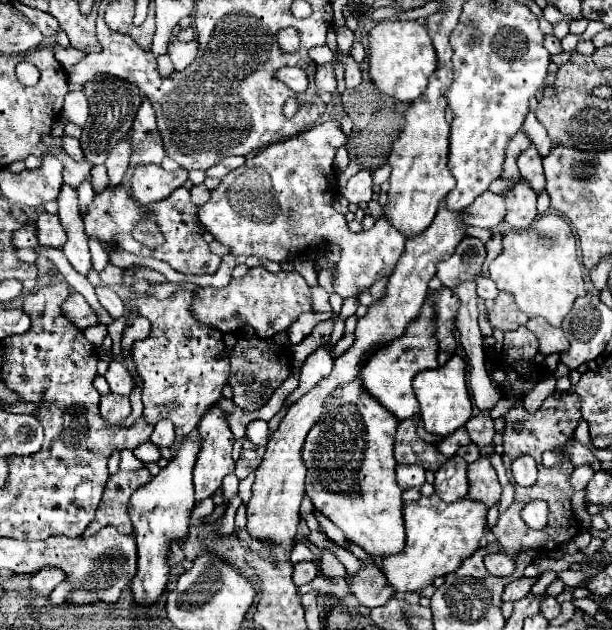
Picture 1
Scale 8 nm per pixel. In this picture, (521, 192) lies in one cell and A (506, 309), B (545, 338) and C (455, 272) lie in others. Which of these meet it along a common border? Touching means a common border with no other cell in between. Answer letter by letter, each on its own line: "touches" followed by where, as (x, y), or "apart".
A: apart
B: apart
C: apart

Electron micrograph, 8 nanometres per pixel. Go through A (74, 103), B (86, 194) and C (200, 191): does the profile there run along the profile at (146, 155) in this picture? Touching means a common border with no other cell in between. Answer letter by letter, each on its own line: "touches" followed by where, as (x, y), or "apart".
A: apart
B: apart
C: apart

